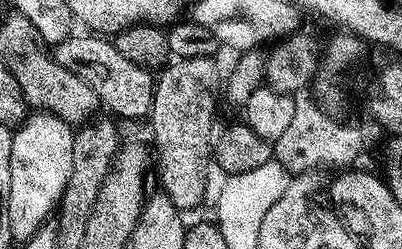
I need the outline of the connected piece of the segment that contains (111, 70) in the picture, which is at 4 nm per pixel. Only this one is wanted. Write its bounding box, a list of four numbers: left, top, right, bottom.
[52,34,155,120]

